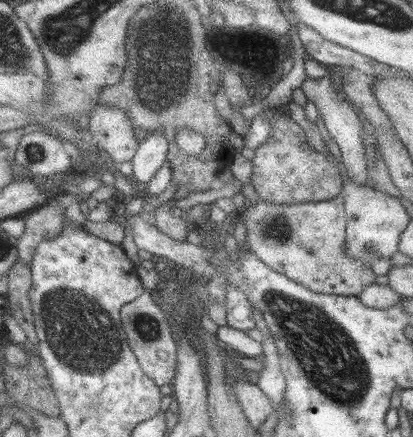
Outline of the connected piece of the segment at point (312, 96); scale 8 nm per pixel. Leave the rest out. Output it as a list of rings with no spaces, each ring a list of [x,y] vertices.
[[[328,75],[319,79],[307,76],[304,85],[301,85],[300,89],[304,91],[308,102],[315,104],[320,117],[323,118],[323,123],[325,123],[330,137],[333,137],[340,147],[342,163],[346,168],[345,175],[347,175],[351,182],[364,185],[365,180],[369,178],[367,177],[367,160],[362,140],[363,126],[352,105],[337,95],[336,85],[333,83],[334,80],[334,75]]]

